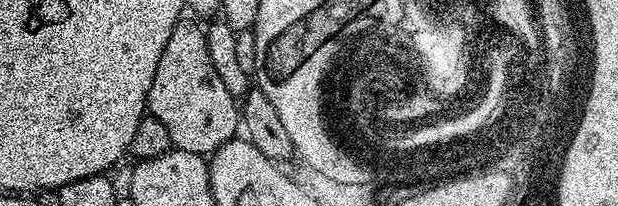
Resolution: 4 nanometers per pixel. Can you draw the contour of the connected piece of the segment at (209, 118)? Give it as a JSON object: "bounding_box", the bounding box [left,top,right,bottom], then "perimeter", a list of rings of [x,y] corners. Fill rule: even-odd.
{"bounding_box":[147,20,241,155],"perimeter":[[[180,20],[179,24],[173,27],[169,43],[165,43],[165,51],[161,51],[161,63],[157,63],[157,75],[153,75],[153,87],[149,87],[147,109],[150,116],[165,123],[165,131],[169,131],[169,139],[174,148],[210,155],[225,142],[232,140],[238,134],[235,132],[240,132],[241,109],[237,98],[225,91],[225,83],[221,83],[221,78],[213,68],[213,59],[209,59],[206,32],[202,28],[198,29],[194,20],[187,20]]]}

